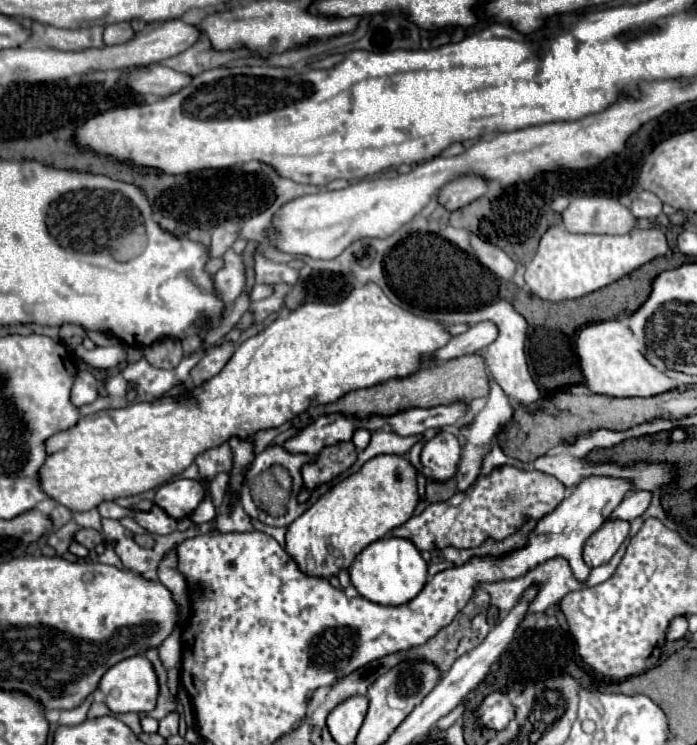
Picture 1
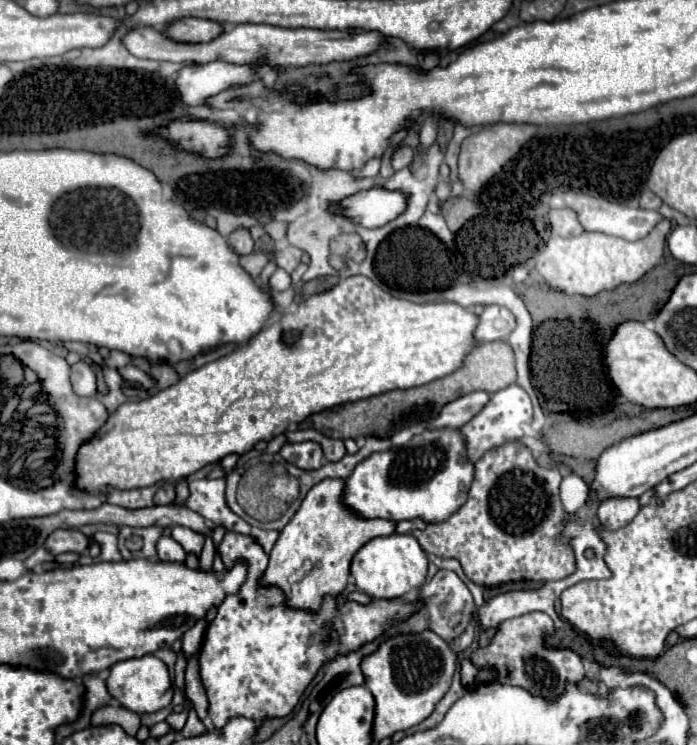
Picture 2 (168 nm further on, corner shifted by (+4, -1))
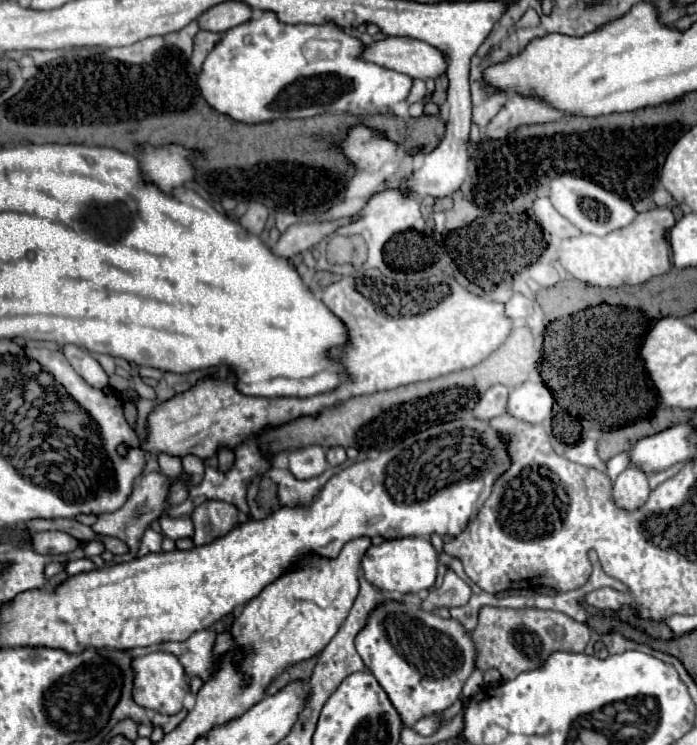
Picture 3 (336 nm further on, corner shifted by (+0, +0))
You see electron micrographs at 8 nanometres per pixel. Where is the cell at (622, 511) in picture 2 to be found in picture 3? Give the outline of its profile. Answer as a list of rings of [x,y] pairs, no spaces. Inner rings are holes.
[[[629,465],[613,485],[613,497],[617,505],[631,511],[647,501],[649,491],[651,489],[647,483],[647,475],[637,465]]]

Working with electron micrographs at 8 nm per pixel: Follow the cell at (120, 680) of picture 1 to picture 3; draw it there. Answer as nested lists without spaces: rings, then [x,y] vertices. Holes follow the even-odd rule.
[[[157,651],[157,653],[143,655],[143,657],[135,657],[133,669],[137,673],[133,697],[141,707],[161,711],[163,715],[175,715],[183,709],[183,697],[189,691],[189,683],[187,683],[185,669],[175,655],[165,653],[165,651]]]

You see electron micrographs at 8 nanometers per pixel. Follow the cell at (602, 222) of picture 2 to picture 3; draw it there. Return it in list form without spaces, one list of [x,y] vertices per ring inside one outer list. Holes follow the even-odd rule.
[[[557,175],[551,179],[551,193],[549,199],[553,203],[553,207],[565,217],[569,219],[579,231],[583,233],[591,233],[591,235],[607,235],[619,227],[629,225],[635,219],[635,209],[629,201],[617,197],[615,193],[605,191],[601,185],[595,185],[583,177],[577,175]]]

